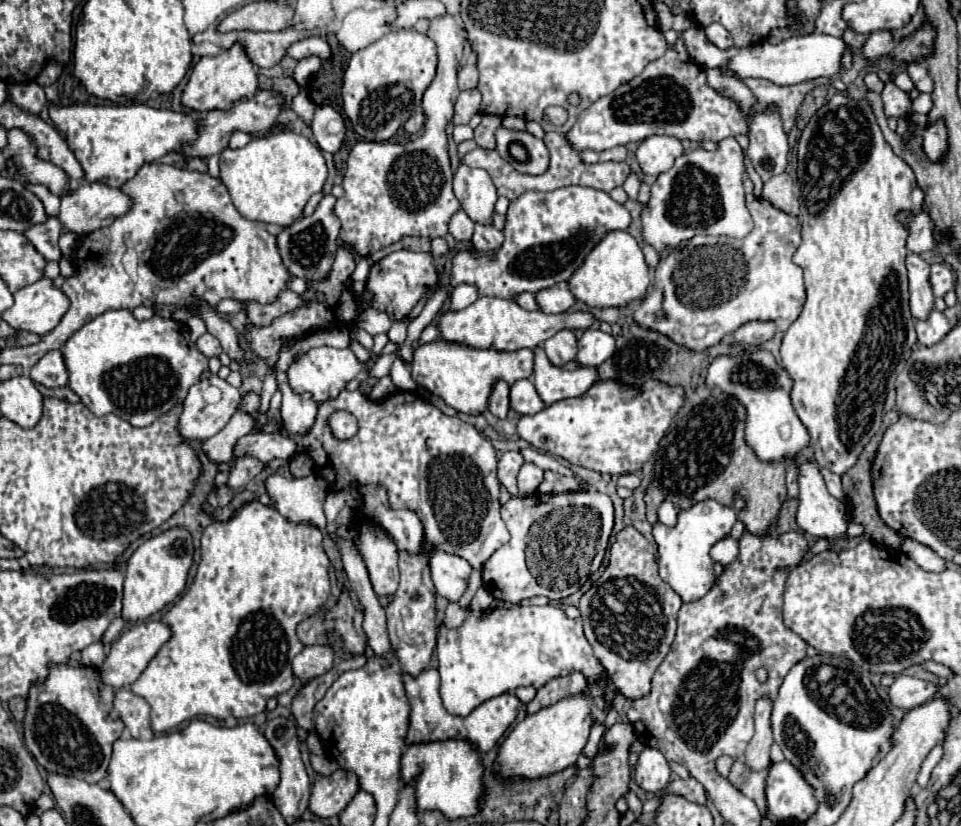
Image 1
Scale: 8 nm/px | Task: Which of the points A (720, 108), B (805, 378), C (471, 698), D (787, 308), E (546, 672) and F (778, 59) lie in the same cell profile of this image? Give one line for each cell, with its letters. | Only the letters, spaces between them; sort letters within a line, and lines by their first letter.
A
B
C E
D
F

